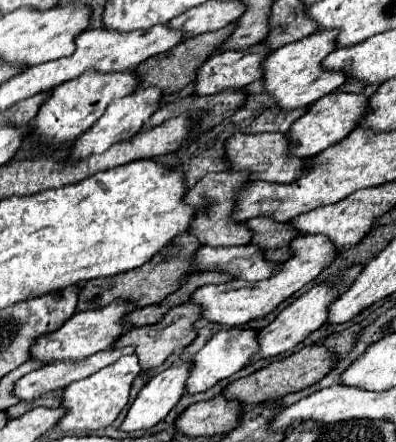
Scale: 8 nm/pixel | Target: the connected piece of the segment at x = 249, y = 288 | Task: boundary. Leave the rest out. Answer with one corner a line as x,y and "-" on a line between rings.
301,235
295,241
291,241
291,249
295,251
295,255
283,263
281,271
277,271
275,277
265,281
255,281
255,283
233,279
223,285
205,285
191,295
191,303
203,307
203,319
217,321
227,327
239,327
249,321
263,319
265,315
275,311
285,299
289,299
301,287
315,281
321,275
321,271
327,265
331,265
331,261
339,255
339,249
325,235

